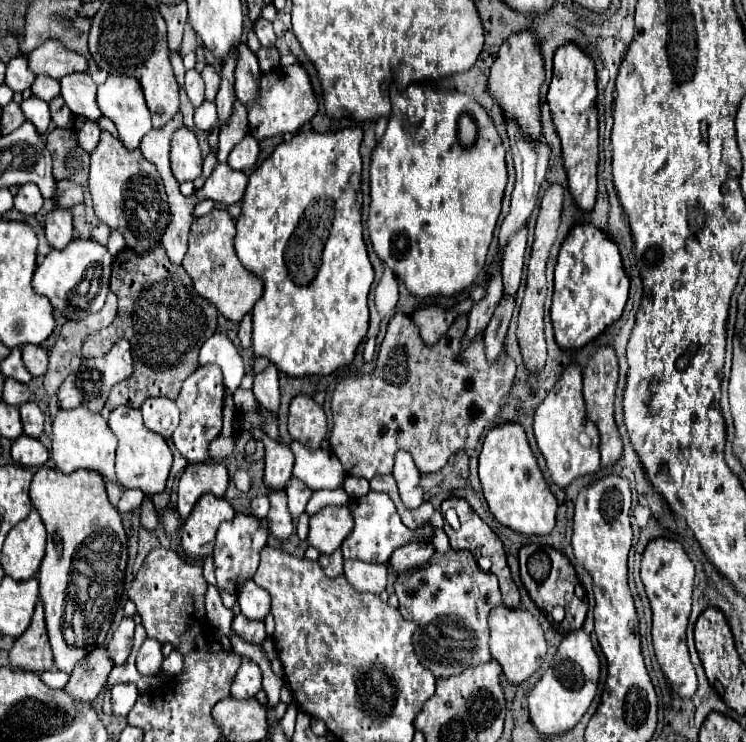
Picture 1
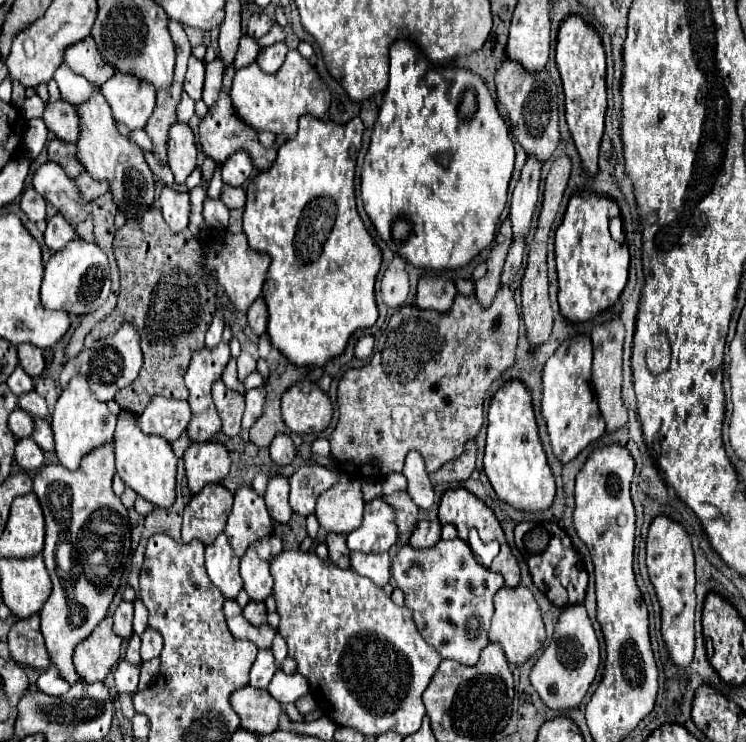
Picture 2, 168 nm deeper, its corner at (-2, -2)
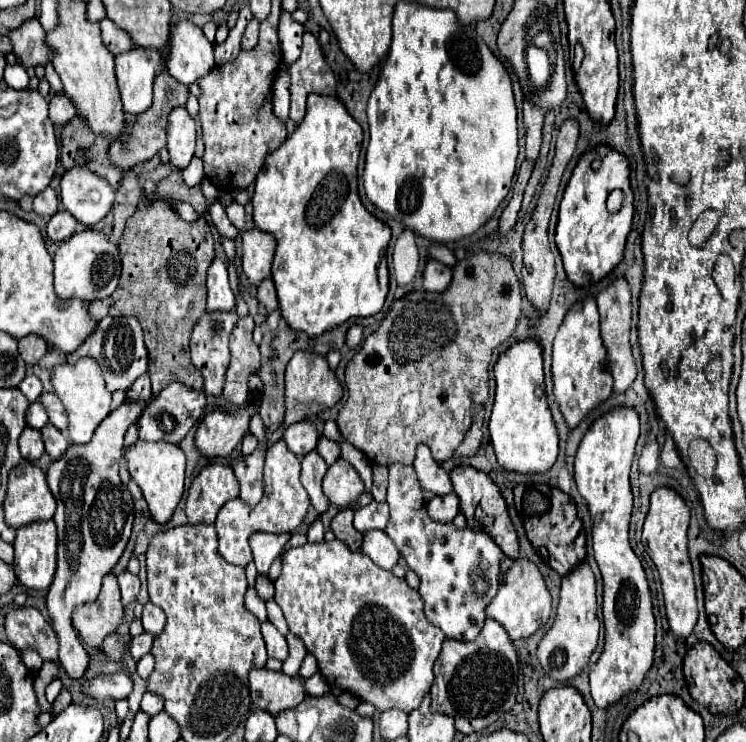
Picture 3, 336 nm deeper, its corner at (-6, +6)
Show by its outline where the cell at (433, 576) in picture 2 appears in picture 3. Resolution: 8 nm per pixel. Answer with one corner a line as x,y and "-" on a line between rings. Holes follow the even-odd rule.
391,465
389,467
389,487
387,487
387,505
391,511
389,523
385,527
385,533
391,537
395,547
399,549
401,557
405,559
407,567
417,573
419,577
419,595
425,601
425,617
435,623
443,631
447,639
457,639
457,641
475,641
475,637
481,633
483,623
485,623
485,609
499,591
501,585
501,569
499,561
505,557
503,551
495,545
495,541
481,529
475,527
465,527
465,529
455,529
453,523
435,523
429,519
423,503
423,489
415,477
413,467
405,465

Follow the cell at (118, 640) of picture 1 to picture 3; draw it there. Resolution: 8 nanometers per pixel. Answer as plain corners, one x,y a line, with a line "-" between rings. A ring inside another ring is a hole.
125,571
125,573
119,575
119,587
121,587
121,601
123,601
123,605
129,605
129,603
137,601
139,587
141,587
139,577
135,577
129,571

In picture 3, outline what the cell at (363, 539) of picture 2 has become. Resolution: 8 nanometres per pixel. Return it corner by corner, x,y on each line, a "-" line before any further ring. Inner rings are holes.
371,501
367,507
361,507
355,511
355,529
359,533
373,531
373,529
385,529
389,517
389,507
387,503
377,503

